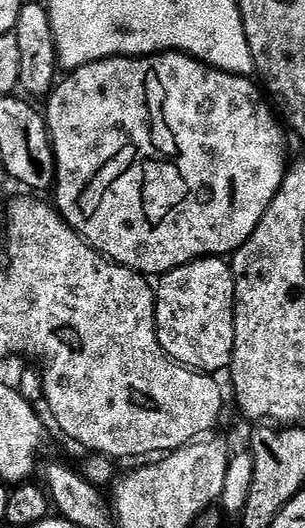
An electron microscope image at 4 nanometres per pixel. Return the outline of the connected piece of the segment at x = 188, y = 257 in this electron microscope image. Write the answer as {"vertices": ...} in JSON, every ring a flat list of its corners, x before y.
{"vertices":[[168,50,165,54,147,54,144,58,105,58,69,71,50,91,50,103,44,106,58,165,58,181,52,191,52,202,58,213,99,254,143,276,161,276,169,270,195,262,198,258,233,255,248,241,252,232,256,232,256,224,260,224,268,204,272,204,288,165,286,138,282,135,283,123,259,83,250,81,254,80,218,70,215,66,201,62,199,58,179,54,176,50]]}

